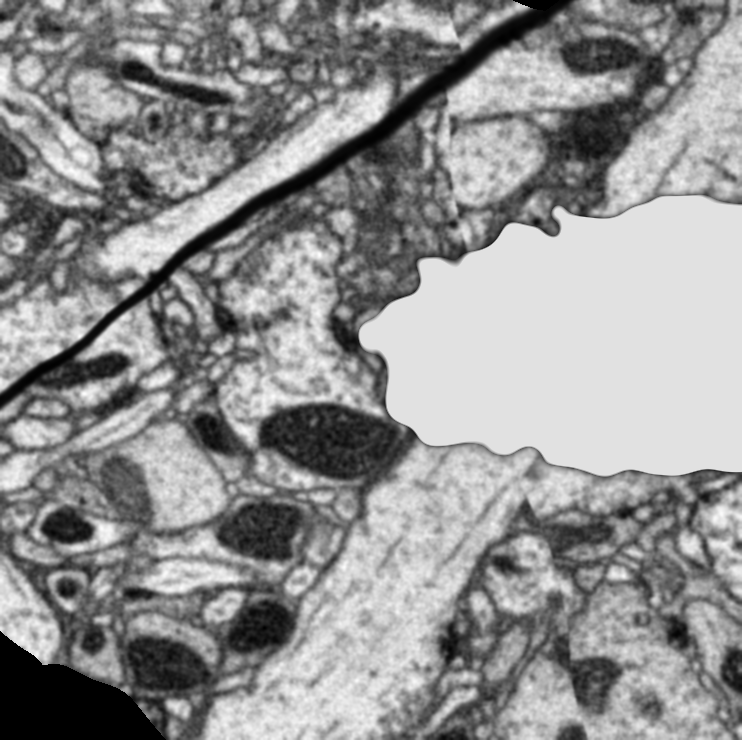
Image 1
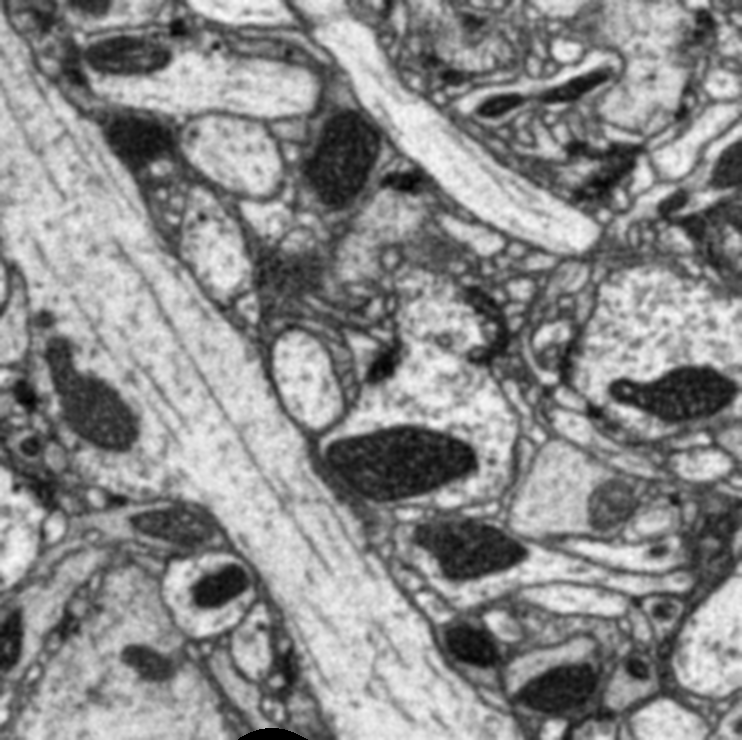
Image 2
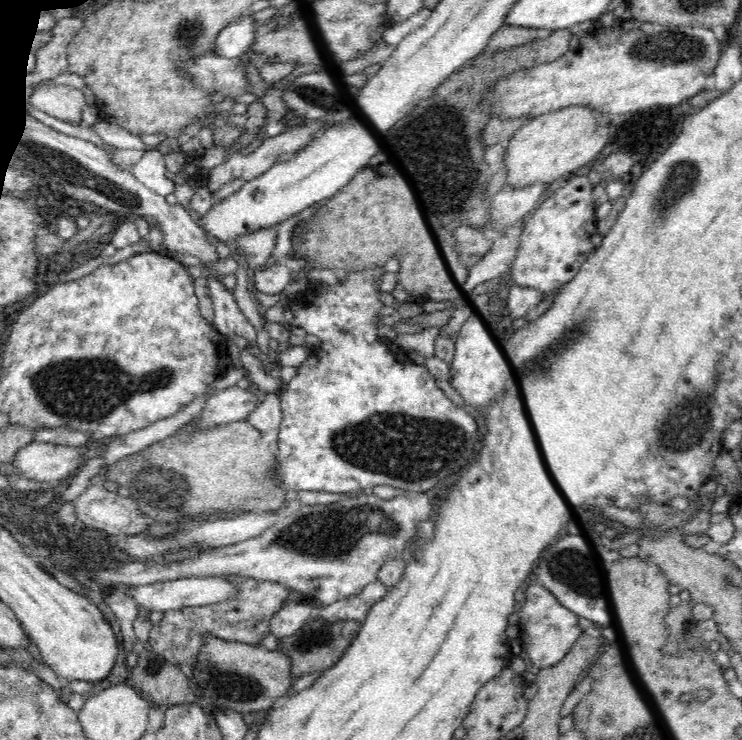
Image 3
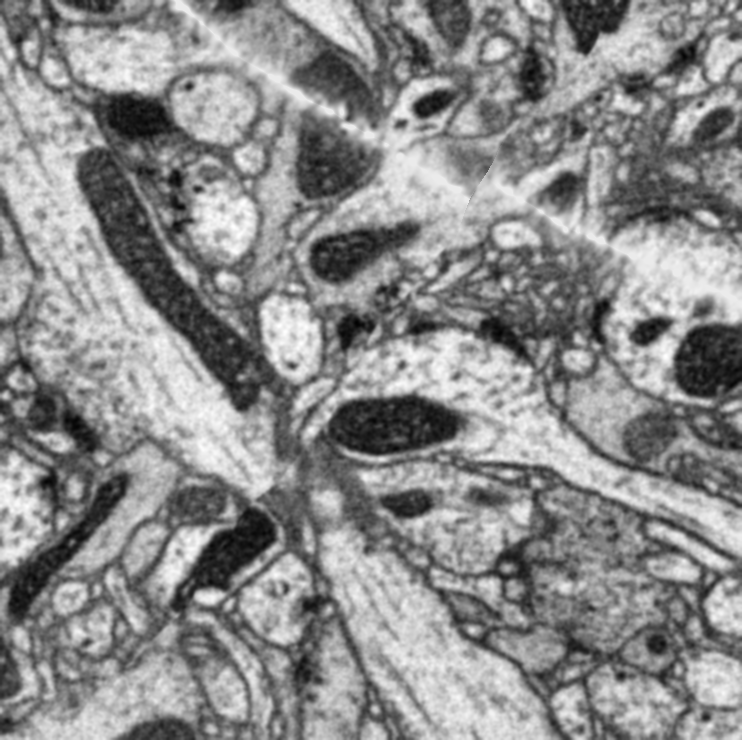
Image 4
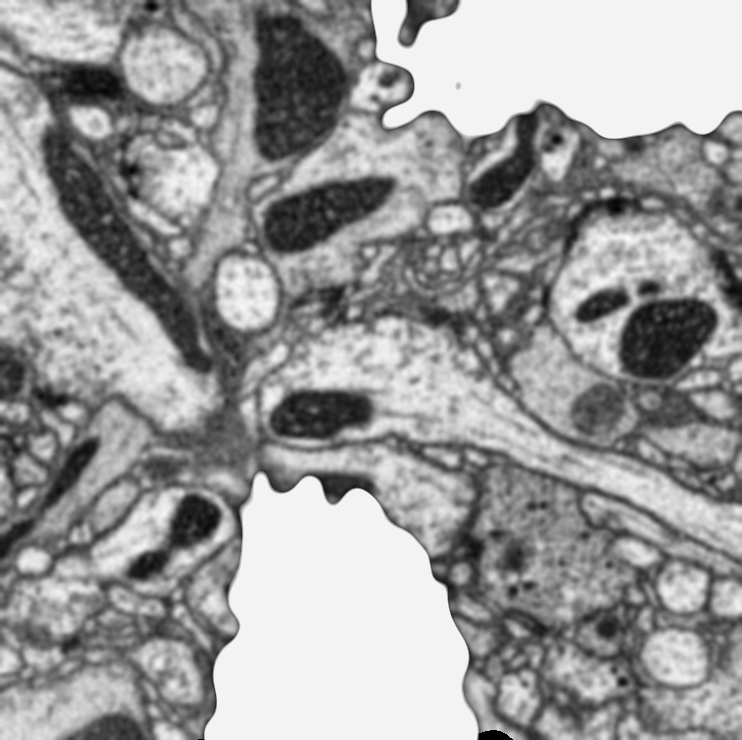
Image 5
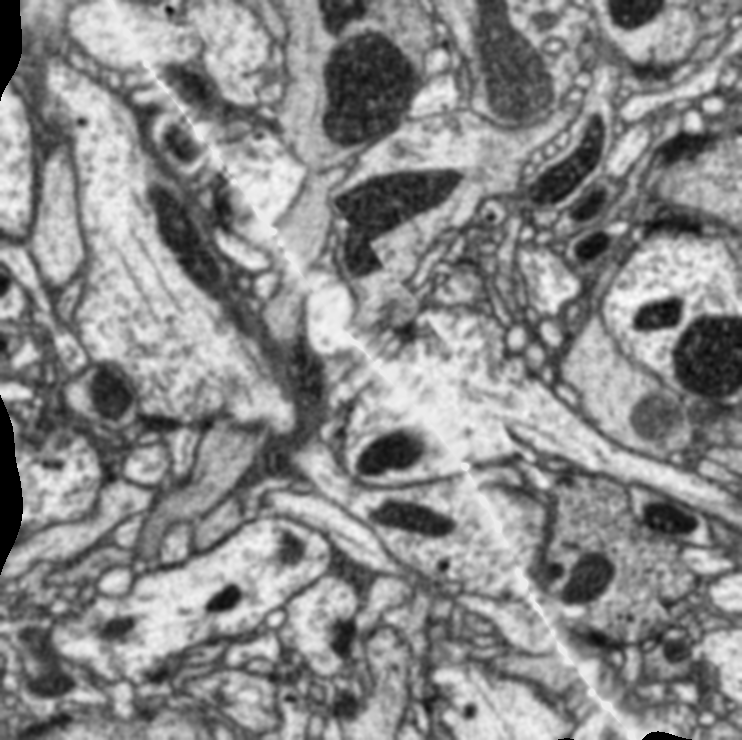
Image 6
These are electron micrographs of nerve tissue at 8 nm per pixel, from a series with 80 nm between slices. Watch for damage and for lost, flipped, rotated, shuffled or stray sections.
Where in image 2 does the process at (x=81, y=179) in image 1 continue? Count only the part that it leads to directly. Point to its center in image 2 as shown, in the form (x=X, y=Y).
(x=673, y=161)

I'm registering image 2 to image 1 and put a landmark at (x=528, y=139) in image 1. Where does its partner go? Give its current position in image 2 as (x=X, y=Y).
(x=204, y=141)

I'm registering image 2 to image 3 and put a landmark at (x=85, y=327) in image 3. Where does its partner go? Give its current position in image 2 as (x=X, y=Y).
(x=708, y=341)

